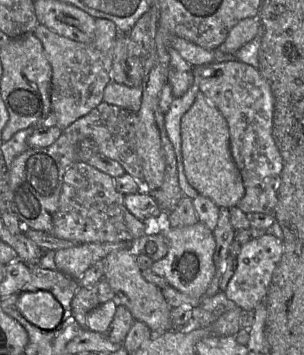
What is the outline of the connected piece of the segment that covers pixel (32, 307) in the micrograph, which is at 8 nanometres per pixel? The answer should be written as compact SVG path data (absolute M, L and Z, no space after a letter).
M45 290L20 294L16 300L16 311L21 318L45 331L56 329L64 314L61 304Z

